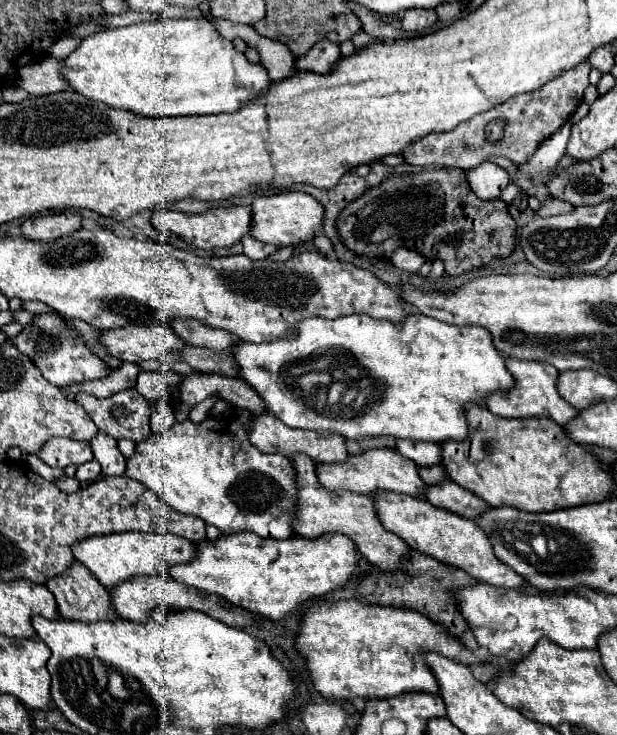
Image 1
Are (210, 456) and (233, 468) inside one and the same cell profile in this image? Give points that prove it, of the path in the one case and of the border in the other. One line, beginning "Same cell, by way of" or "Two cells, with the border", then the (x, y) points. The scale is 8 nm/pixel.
Same cell, by way of (221, 475)

